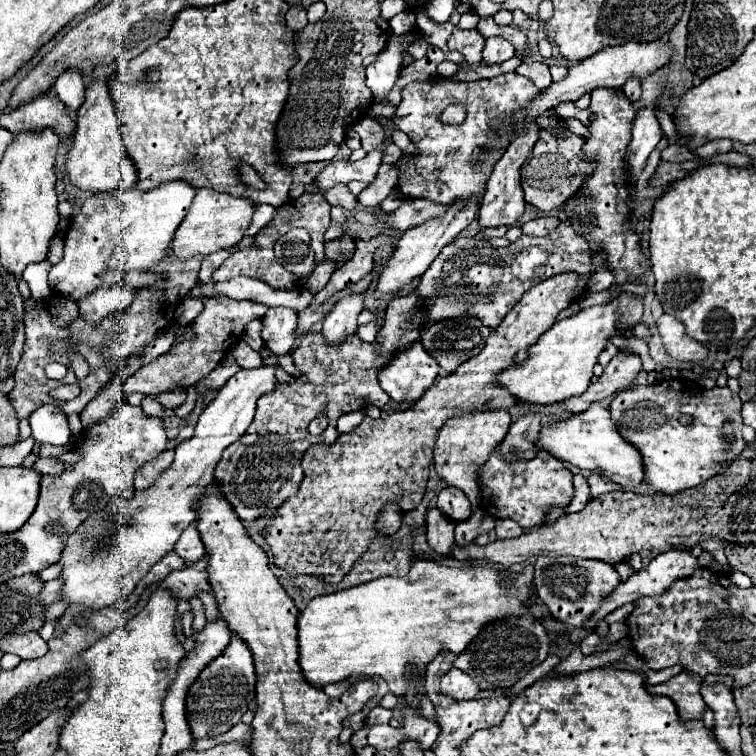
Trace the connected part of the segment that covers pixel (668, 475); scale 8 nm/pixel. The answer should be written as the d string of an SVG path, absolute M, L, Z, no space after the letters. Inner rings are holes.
M670 378L670 380L662 380L656 382L652 386L634 386L634 388L626 388L622 392L616 394L610 412L612 412L612 420L616 422L616 426L620 426L620 434L630 440L644 458L644 472L646 472L646 484L654 486L656 490L662 490L664 494L676 494L680 490L692 488L720 472L724 472L730 462L734 462L746 442L742 438L742 401L738 393L732 392L727 386L720 388L714 386L712 390L706 390L702 386L694 386L692 382L684 382L680 384L678 378ZM680 416L690 416L692 422L688 426L680 424ZM724 422L732 424L732 440L728 440L722 432Z

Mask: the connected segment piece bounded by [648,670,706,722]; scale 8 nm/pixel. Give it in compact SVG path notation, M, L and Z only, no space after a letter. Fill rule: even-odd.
M684 670L678 676L670 678L668 682L656 686L648 684L648 692L670 696L678 706L680 720L686 722L686 720L702 720L704 716L706 704L700 696L700 686L702 686L702 678Z

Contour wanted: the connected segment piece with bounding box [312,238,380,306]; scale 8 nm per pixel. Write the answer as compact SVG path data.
M358 240L356 244L356 254L352 256L352 260L348 260L348 264L344 264L342 268L338 268L334 274L332 274L332 280L326 284L324 290L320 290L316 294L316 298L312 300L312 306L314 304L320 304L324 302L326 298L330 298L334 292L338 290L344 290L348 286L352 286L354 282L358 282L364 274L368 274L372 270L372 254L374 250L380 246L378 240Z

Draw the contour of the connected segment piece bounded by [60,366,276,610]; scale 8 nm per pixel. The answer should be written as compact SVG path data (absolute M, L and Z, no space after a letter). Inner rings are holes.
M256 368L256 370L240 370L236 372L218 392L216 400L202 412L198 424L196 424L196 432L190 440L184 440L176 446L176 458L174 464L156 480L156 484L144 492L136 492L134 498L130 500L112 500L102 512L90 516L68 540L66 550L62 552L60 564L64 566L64 572L60 578L64 578L64 598L68 600L68 604L82 604L86 608L104 608L104 606L112 606L116 602L122 602L124 598L128 598L134 588L138 586L138 582L150 572L150 568L168 552L174 550L174 544L178 540L178 536L198 518L196 514L196 506L200 502L200 498L206 492L206 486L210 486L214 482L214 468L220 462L222 452L236 442L240 436L244 436L246 428L250 426L254 412L256 412L256 400L260 398L260 394L274 390L276 384L276 376L274 376L276 368Z

